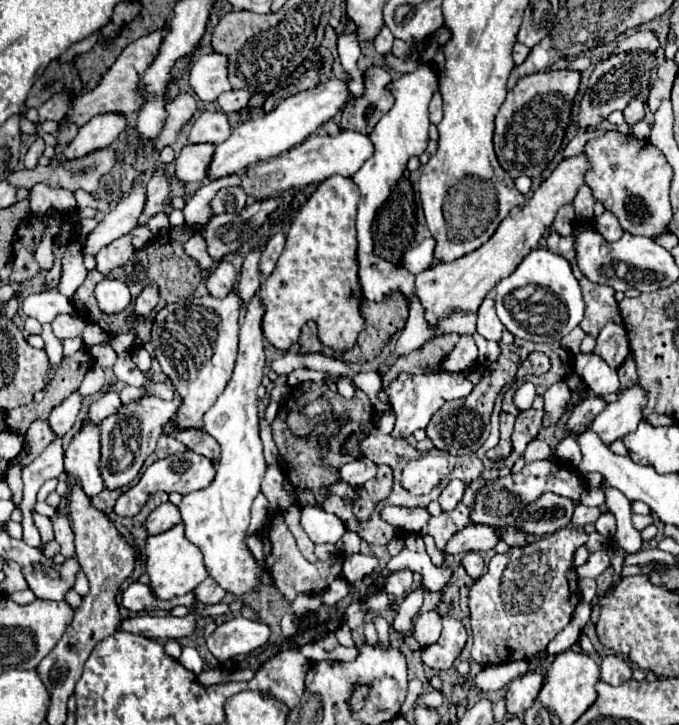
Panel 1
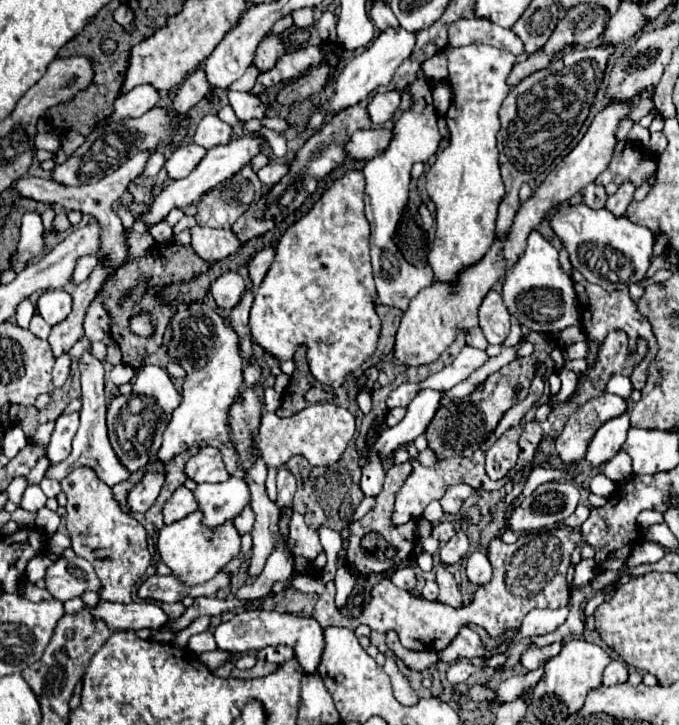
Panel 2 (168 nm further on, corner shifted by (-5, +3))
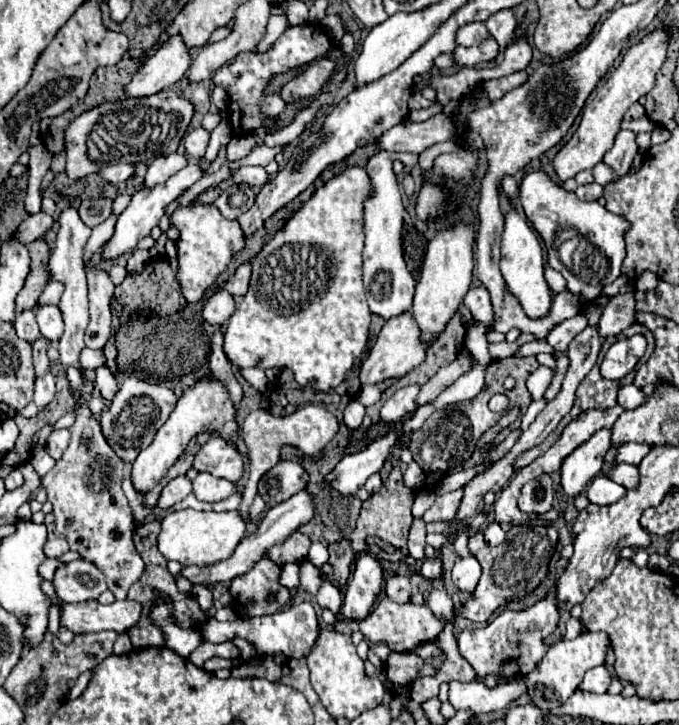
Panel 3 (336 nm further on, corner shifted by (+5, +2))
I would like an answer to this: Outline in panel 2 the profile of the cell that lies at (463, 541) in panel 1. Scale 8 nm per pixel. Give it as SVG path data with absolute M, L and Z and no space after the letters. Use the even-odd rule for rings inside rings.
M572 482L540 484L514 510L508 520L508 528L512 532L538 532L570 516L576 510L578 500L580 492Z

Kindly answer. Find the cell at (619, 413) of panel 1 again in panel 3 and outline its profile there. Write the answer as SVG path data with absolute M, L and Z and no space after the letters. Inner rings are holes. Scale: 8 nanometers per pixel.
M600 429L564 459L560 477L566 495L576 497L578 493L584 491L590 479L594 479L602 471L604 455L612 447L610 437L612 437L610 429Z

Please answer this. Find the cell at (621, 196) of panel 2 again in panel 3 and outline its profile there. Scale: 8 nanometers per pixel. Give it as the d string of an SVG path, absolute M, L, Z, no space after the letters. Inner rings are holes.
M620 131L616 135L612 149L604 155L604 163L614 171L614 181L628 175L628 171L632 167L632 161L638 153L634 139L636 139L636 135L632 131Z

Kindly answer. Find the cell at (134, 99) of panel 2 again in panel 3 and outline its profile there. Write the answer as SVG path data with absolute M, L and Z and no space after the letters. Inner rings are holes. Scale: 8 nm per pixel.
M174 37L150 57L144 67L134 75L134 79L124 87L128 99L132 97L150 97L158 91L178 83L190 67L190 51L182 43L182 39Z

